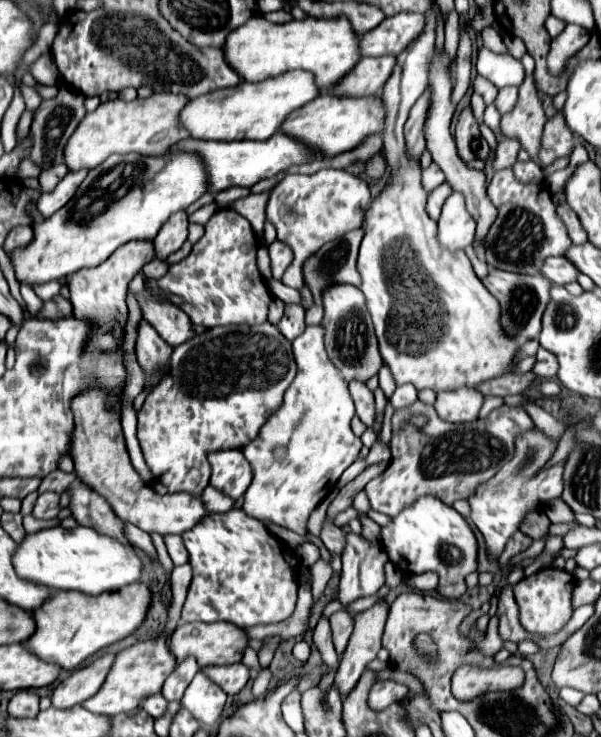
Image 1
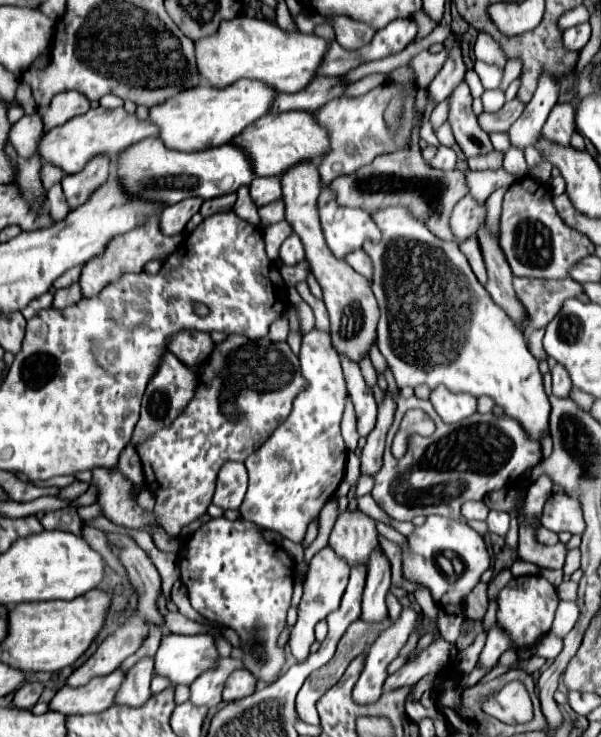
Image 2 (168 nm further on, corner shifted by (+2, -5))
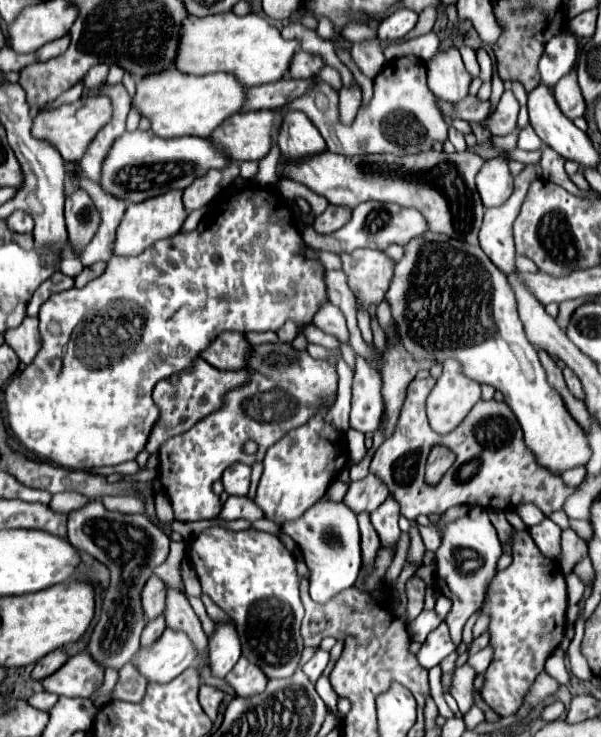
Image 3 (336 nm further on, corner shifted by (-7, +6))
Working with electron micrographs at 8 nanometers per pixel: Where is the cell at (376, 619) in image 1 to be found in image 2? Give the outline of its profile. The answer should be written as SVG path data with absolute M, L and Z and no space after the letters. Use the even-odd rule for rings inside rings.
M372 551L362 599L362 621L382 621L388 617L386 593L390 589L390 561L382 551Z

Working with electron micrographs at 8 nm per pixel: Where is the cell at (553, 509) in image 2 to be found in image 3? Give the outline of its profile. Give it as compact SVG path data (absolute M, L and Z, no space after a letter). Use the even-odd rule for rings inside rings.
M433 378L413 380L409 384L395 434L375 450L369 466L371 474L377 476L389 488L389 494L399 502L401 514L407 520L415 520L419 514L443 514L459 504L477 504L487 510L513 510L517 504L533 502L545 516L563 510L567 498L577 492L577 488L569 488L561 476L537 462L535 454L523 440L523 430L513 410L505 402L479 400L459 428L449 434L437 434L429 426L425 410L427 396L433 386ZM433 446L445 446L457 454L457 458L443 474L441 482L427 484L425 464Z

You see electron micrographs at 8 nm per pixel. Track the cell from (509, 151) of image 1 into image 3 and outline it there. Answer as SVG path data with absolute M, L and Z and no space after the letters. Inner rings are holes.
M565 30L561 36L547 42L545 52L539 60L539 74L541 82L553 90L557 86L557 80L567 76L575 68L577 60L577 40L575 36Z

